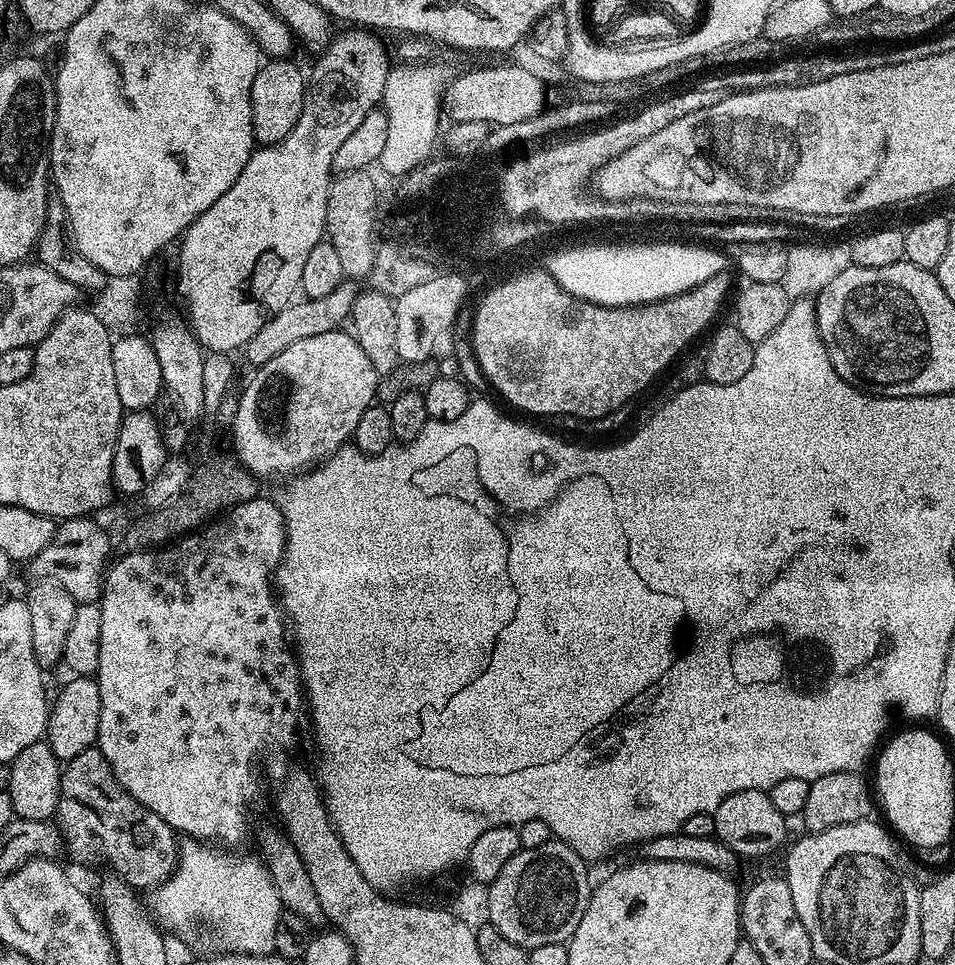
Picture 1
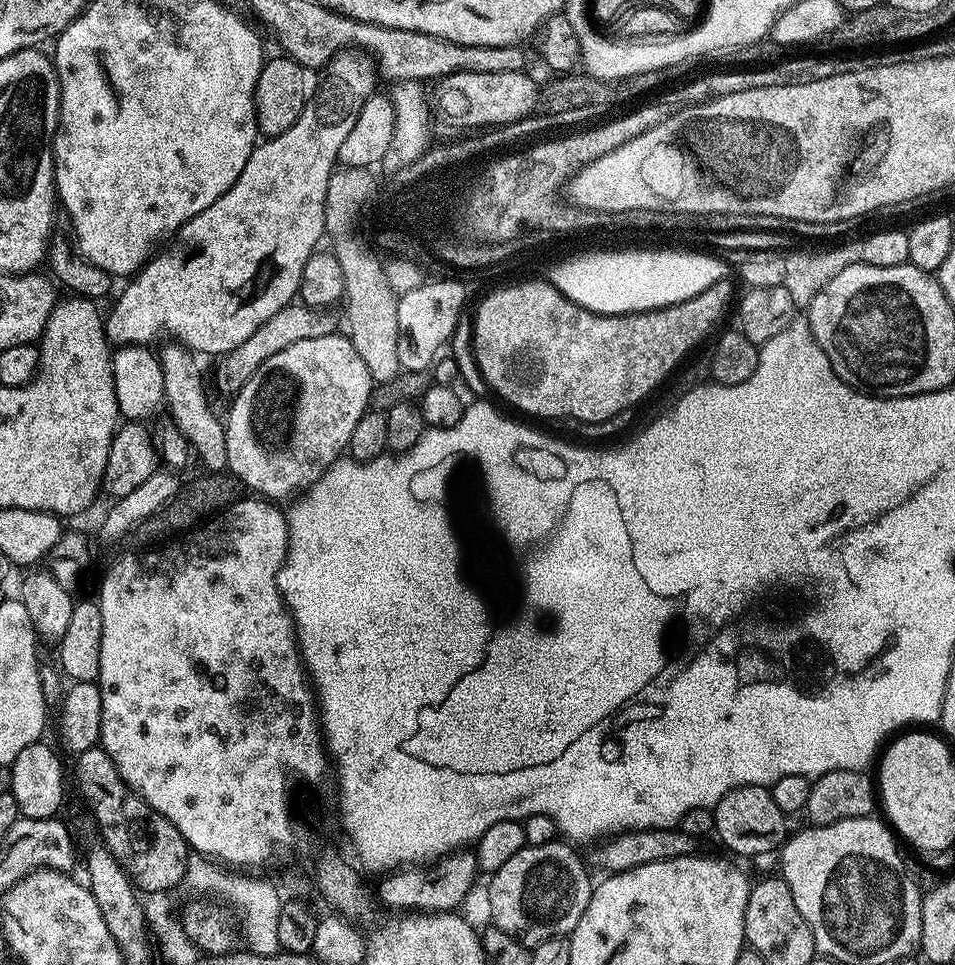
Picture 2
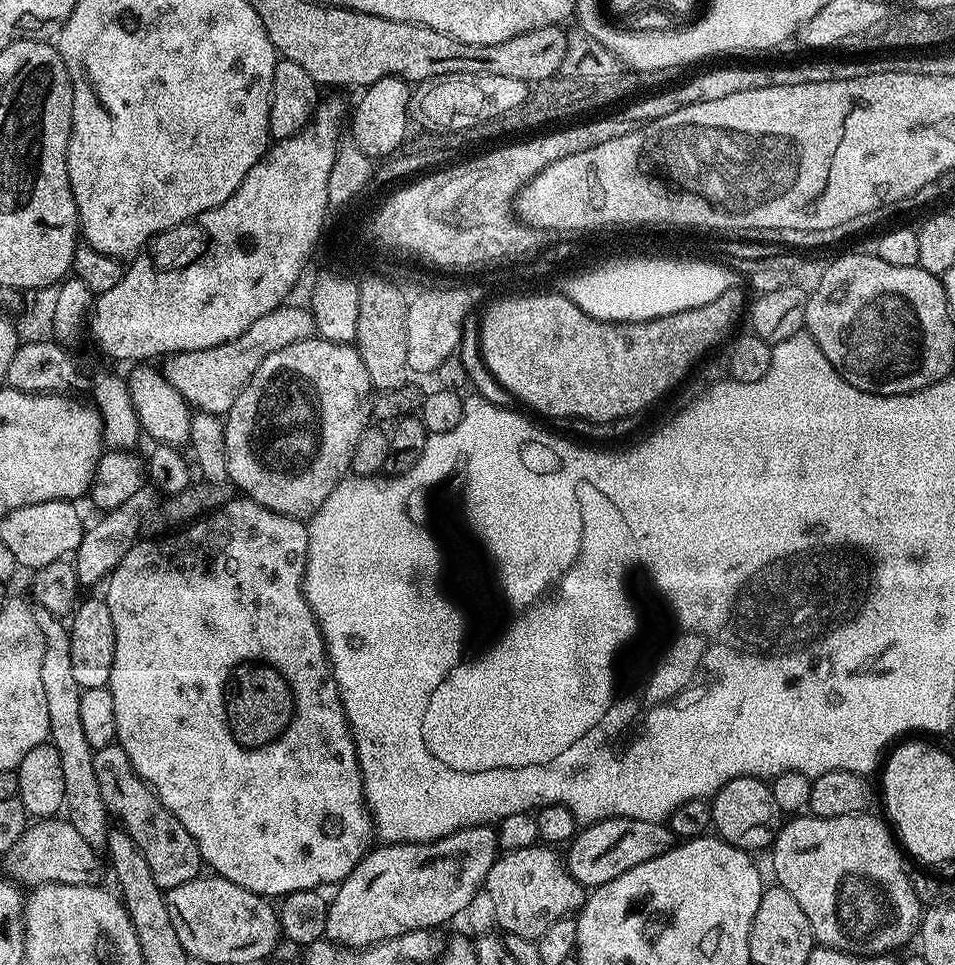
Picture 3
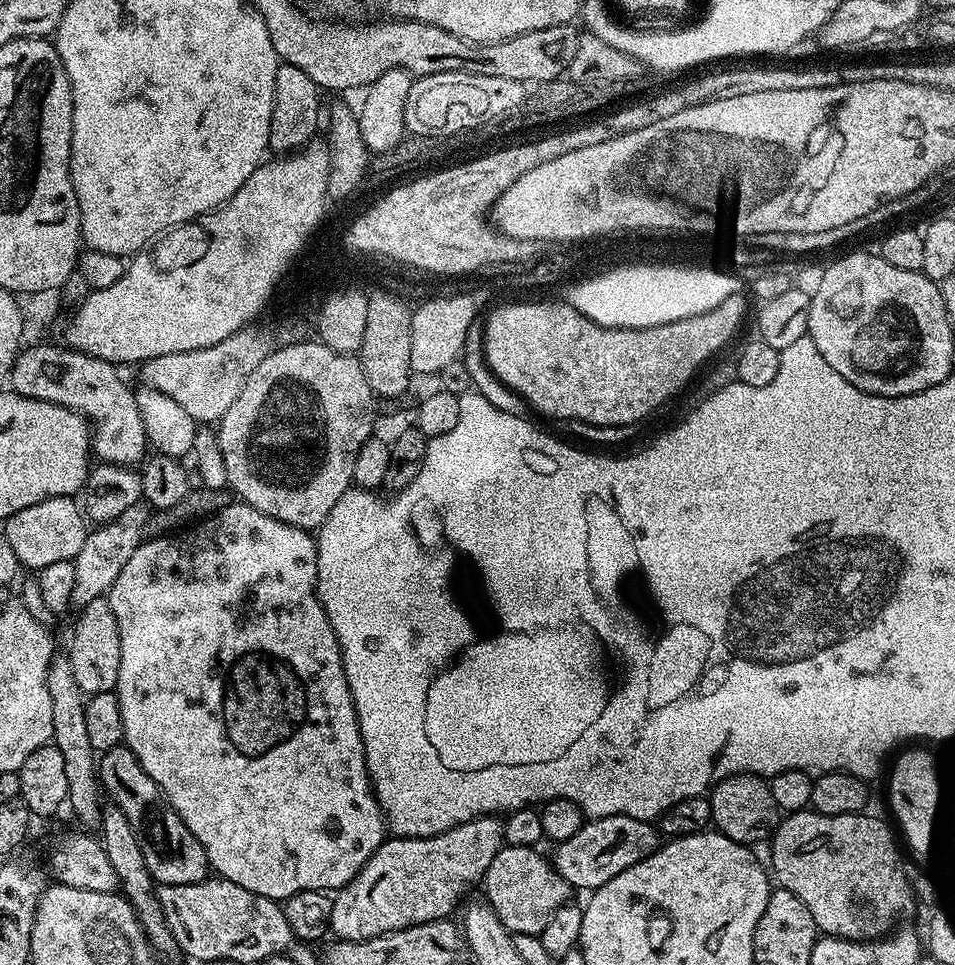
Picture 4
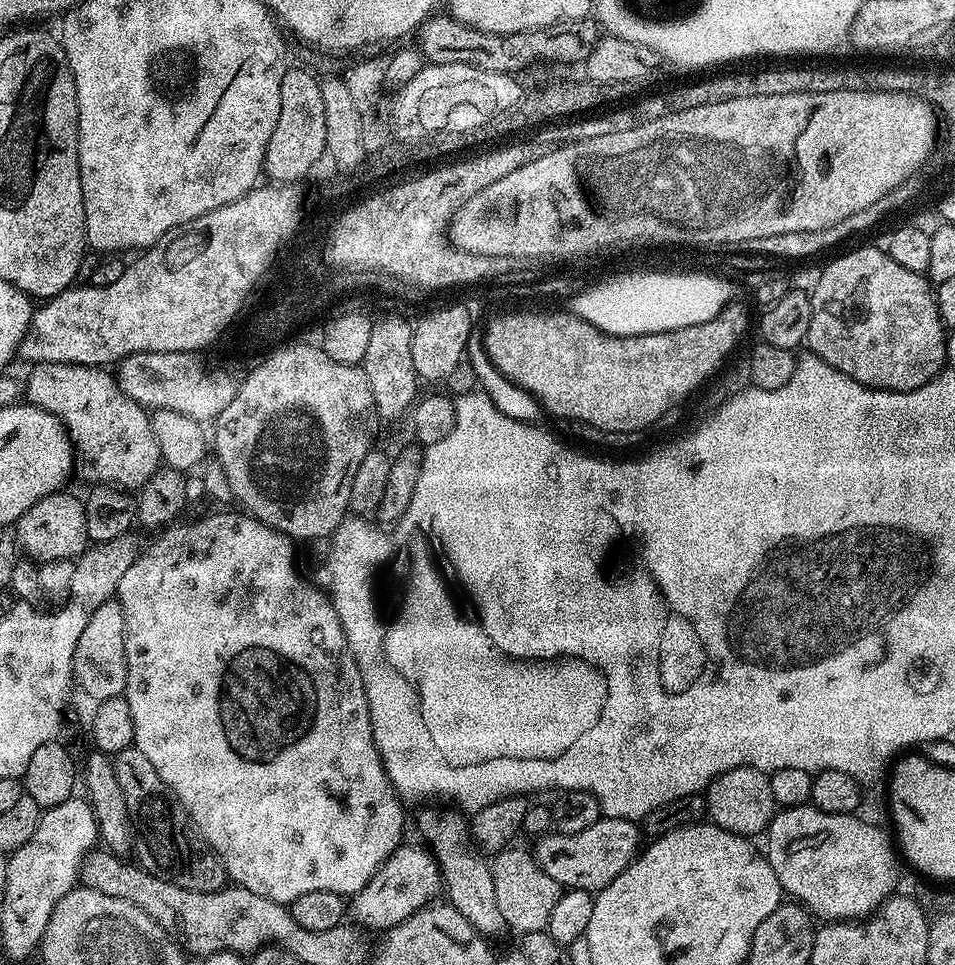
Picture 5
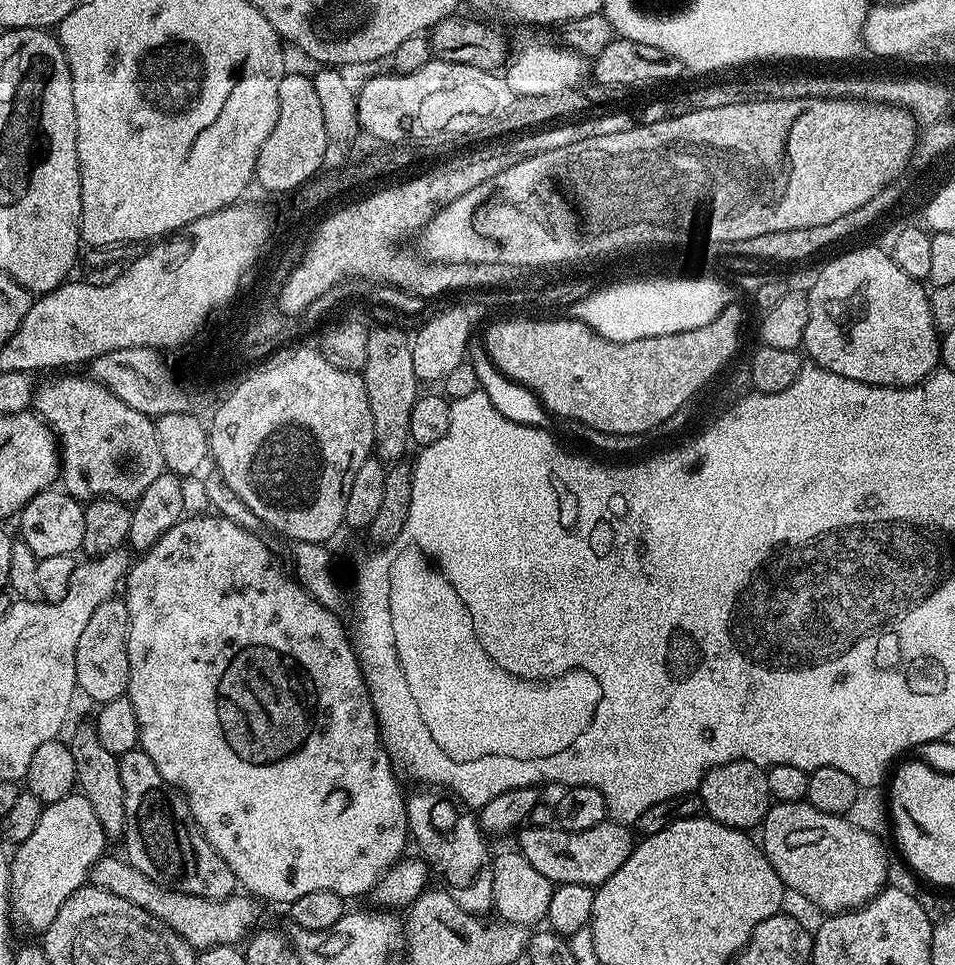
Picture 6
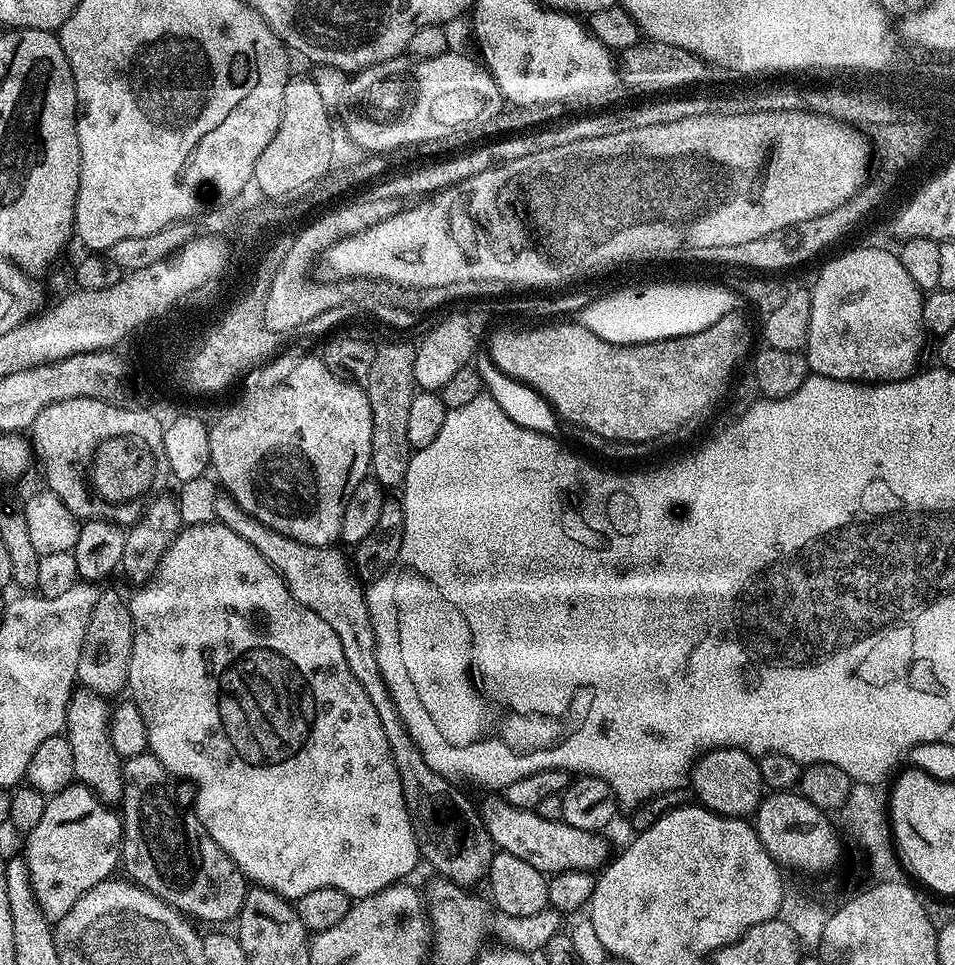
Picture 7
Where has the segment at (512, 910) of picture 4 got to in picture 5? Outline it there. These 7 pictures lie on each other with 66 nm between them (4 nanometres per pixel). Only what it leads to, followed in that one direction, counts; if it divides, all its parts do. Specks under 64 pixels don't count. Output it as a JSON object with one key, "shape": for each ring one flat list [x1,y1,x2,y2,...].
{"shape":[[509,846,491,857,490,867,494,878,494,895,498,901,498,910,502,914,505,925,516,934,525,932,543,932,550,922,550,910,554,910,554,902,558,902,562,891,558,882,542,870,531,851,523,852,516,846]]}

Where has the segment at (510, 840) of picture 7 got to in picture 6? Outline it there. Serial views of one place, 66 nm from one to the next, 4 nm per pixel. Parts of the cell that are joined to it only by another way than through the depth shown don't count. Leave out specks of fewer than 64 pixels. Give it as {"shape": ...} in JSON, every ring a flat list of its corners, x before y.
{"shape":[[605,822,590,826,590,830,577,832,568,832,559,826,524,826,518,832,518,851,524,855,526,862,530,862,530,866,534,866,534,870,538,870,538,874,546,874,553,885,577,884,595,890,612,877,626,858,630,858,634,847,631,835,633,833,625,825,615,822]]}

